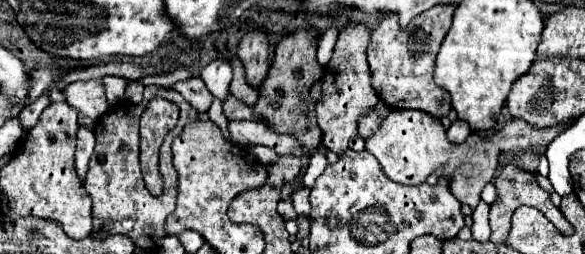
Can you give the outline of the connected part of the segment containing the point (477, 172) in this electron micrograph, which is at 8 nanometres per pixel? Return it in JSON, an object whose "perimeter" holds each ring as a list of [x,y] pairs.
{"perimeter":[[[391,111],[389,117],[381,123],[377,133],[373,133],[365,147],[369,147],[369,153],[377,157],[385,177],[391,181],[403,183],[403,185],[421,185],[427,181],[431,173],[443,171],[443,179],[449,179],[449,191],[459,199],[459,203],[467,203],[471,209],[477,207],[481,201],[483,187],[493,179],[497,171],[497,157],[499,151],[519,151],[519,149],[537,149],[541,151],[547,147],[563,129],[567,129],[569,123],[557,125],[551,129],[533,129],[529,123],[521,119],[513,119],[505,125],[497,135],[491,135],[489,139],[481,139],[477,133],[471,133],[465,143],[455,145],[449,143],[445,127],[439,119],[421,113],[421,111]]]}

